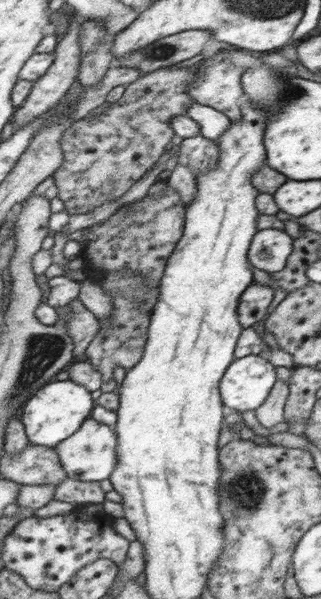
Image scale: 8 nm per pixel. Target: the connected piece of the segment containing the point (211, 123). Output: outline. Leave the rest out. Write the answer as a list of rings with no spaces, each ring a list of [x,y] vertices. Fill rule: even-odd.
[[[196,102],[191,103],[185,115],[198,124],[199,135],[214,142],[222,132],[226,132],[231,123],[225,114]]]

